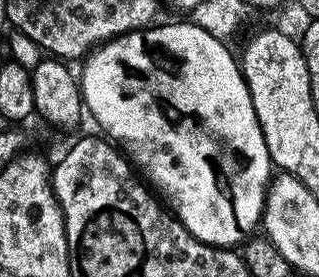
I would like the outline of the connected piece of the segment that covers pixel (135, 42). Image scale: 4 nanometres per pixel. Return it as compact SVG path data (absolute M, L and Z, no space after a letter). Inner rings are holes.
M190 22L158 24L148 26L142 31L127 32L114 40L108 40L106 44L100 44L82 61L81 87L86 111L99 123L98 131L106 134L122 149L128 161L141 173L142 179L162 197L175 219L182 222L185 230L189 230L193 238L197 238L202 244L213 244L216 248L242 245L248 238L256 235L260 227L267 197L267 186L273 179L273 165L269 150L265 146L265 138L261 134L261 126L257 122L257 114L253 110L253 98L247 89L240 61L236 57L235 60L231 57L231 52L226 48L227 44L222 39L207 33L201 26Z

